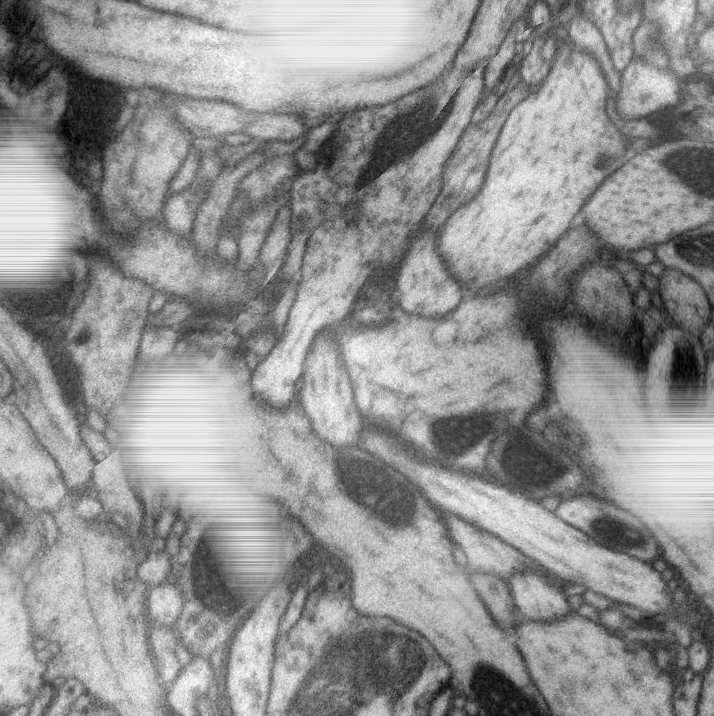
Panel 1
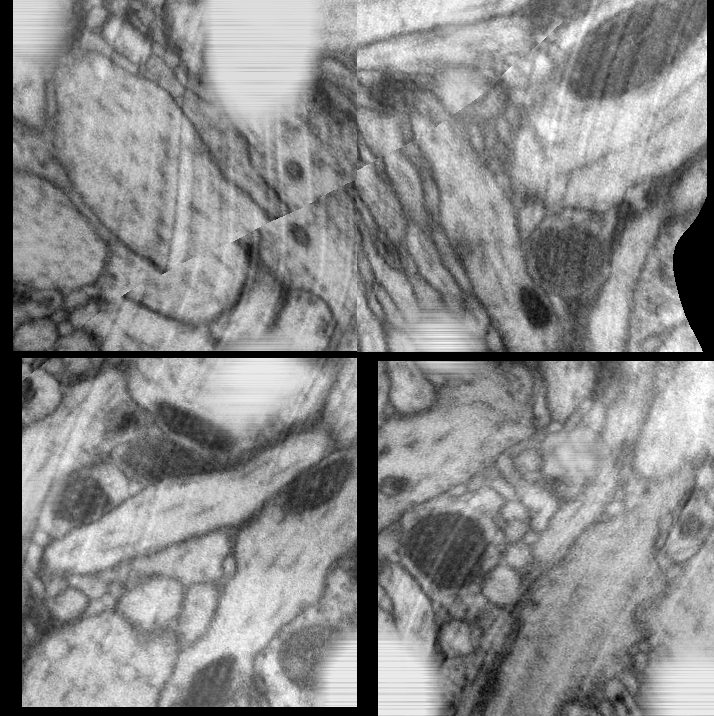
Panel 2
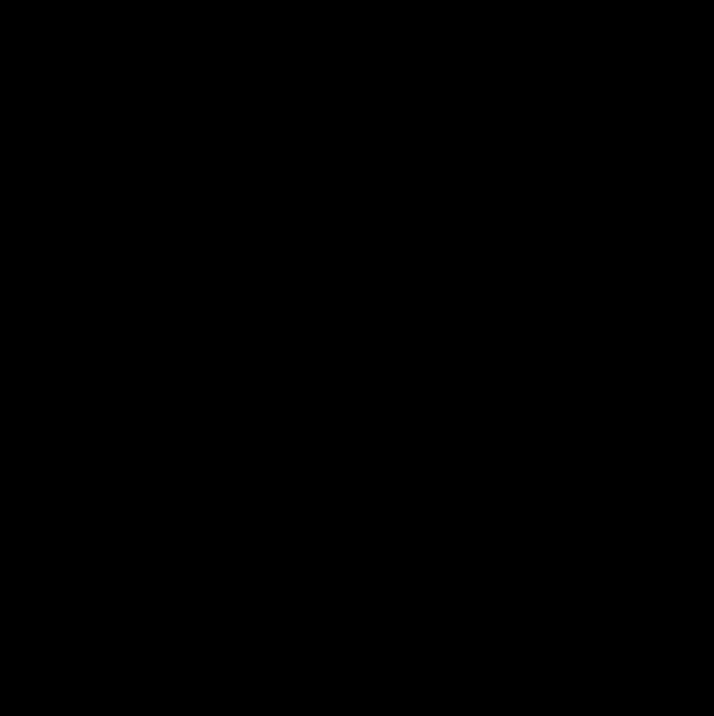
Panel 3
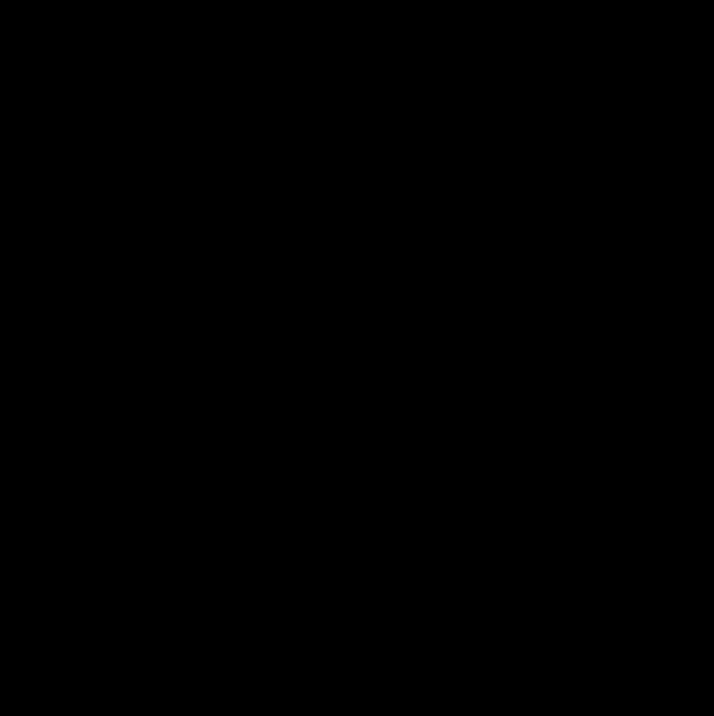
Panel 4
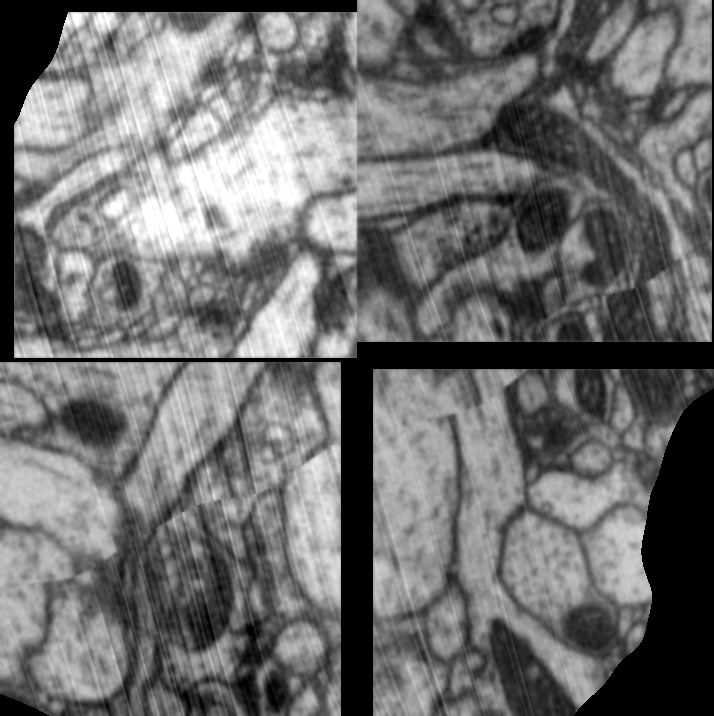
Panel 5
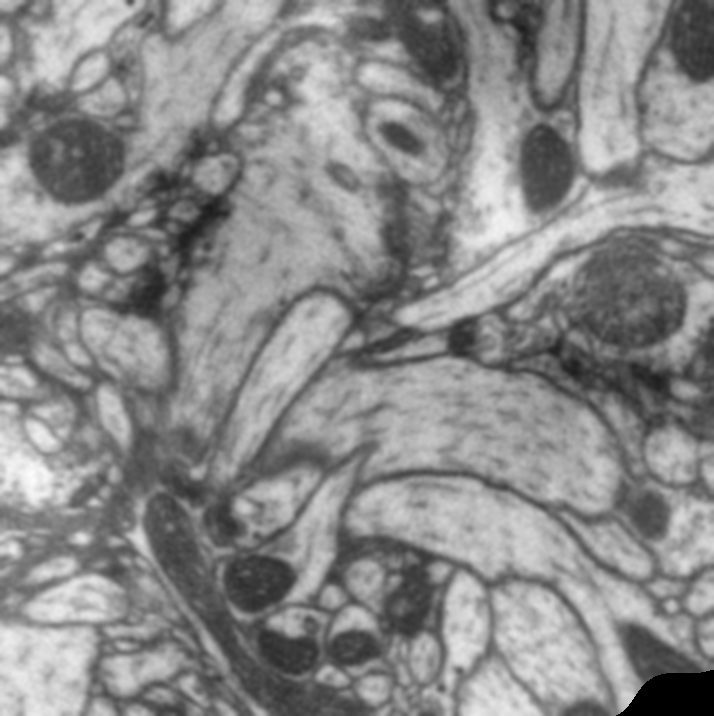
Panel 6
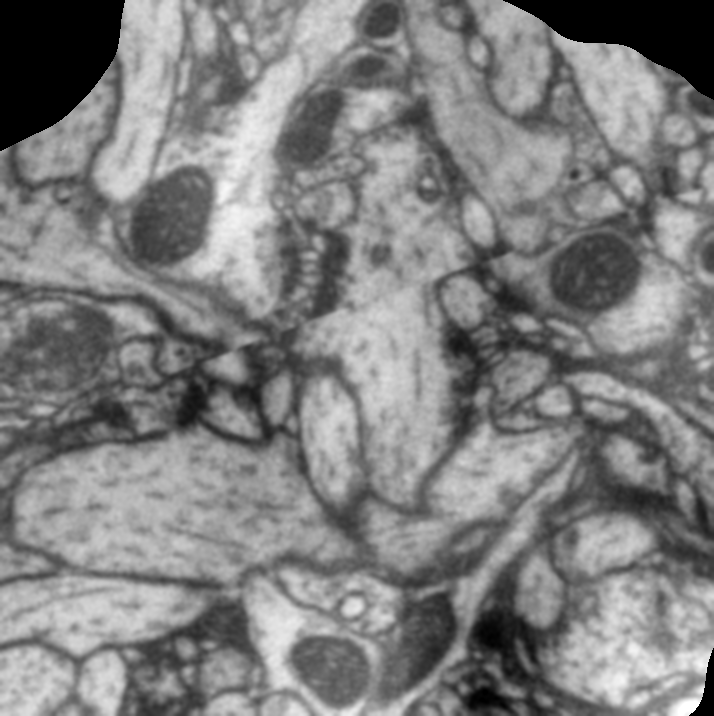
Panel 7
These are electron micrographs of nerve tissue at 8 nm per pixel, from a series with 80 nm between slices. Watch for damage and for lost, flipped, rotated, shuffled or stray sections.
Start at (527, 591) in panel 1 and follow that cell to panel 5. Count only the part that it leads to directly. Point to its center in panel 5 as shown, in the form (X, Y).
(636, 65)

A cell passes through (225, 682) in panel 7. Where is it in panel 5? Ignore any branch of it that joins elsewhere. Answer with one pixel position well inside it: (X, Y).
(530, 392)

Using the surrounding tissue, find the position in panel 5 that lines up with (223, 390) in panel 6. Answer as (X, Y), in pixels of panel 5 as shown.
(373, 148)

